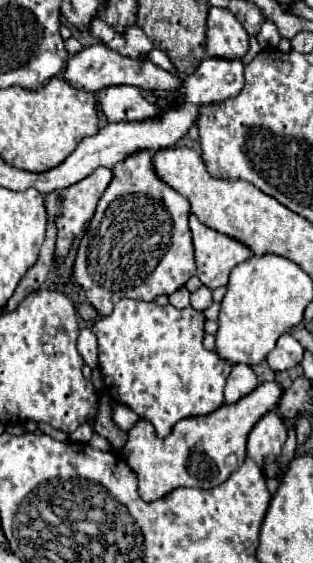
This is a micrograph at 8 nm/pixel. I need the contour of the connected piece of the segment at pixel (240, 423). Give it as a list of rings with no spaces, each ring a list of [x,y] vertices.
[[[262,382],[248,396],[234,404],[222,404],[206,416],[182,418],[170,436],[158,438],[148,420],[140,420],[130,432],[124,446],[124,460],[138,474],[142,500],[154,502],[174,488],[214,488],[220,486],[246,458],[246,438],[252,426],[270,410],[276,410],[284,388],[278,382]]]

